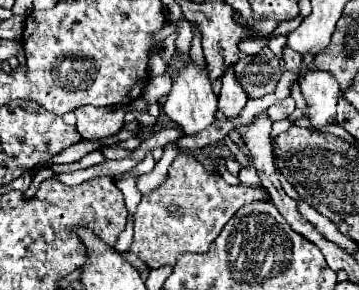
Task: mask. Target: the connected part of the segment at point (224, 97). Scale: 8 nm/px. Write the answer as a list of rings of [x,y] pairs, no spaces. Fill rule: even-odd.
[[[229,69],[223,75],[223,89],[219,93],[219,111],[223,111],[227,119],[235,119],[241,115],[245,103],[247,103],[247,93],[237,83],[233,69]]]

